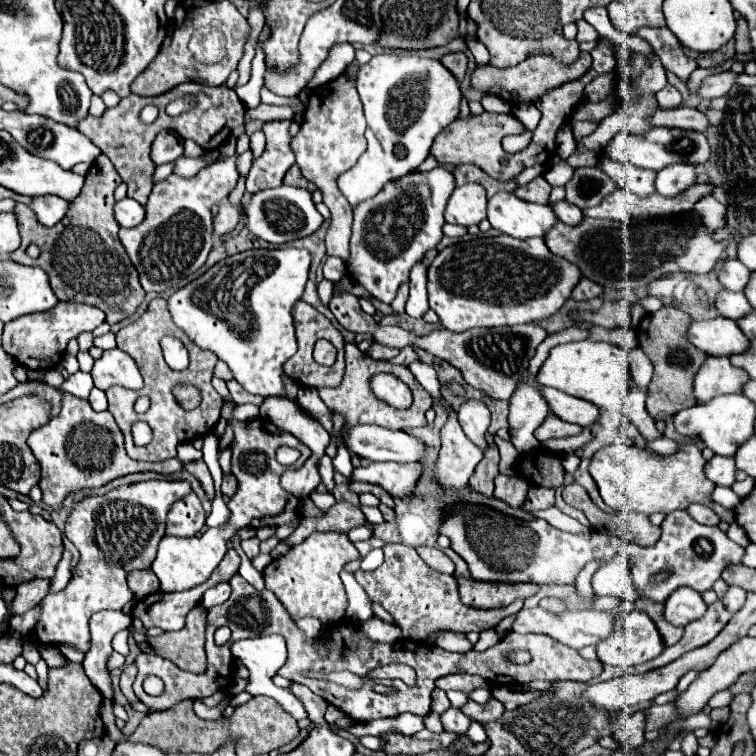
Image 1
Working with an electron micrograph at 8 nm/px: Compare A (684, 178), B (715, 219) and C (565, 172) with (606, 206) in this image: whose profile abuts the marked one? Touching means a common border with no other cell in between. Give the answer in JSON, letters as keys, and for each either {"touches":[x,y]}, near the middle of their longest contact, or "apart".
{"A":{"touches":[674,195]},"B":{"touches":[699,199]},"C":"apart"}

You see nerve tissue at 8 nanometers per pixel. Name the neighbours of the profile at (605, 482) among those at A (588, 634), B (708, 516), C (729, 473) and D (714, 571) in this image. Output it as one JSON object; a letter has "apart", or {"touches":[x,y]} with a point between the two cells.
{"A":"apart","B":{"touches":[701,503]},"C":{"touches":[707,476]},"D":{"touches":[676,510]}}

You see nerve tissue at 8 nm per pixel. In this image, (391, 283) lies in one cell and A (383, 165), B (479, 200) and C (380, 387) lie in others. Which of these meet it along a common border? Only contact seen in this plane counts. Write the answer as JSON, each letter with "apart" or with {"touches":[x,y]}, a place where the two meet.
{"A":{"touches":[383,186]},"B":{"touches":[446,205]},"C":"apart"}

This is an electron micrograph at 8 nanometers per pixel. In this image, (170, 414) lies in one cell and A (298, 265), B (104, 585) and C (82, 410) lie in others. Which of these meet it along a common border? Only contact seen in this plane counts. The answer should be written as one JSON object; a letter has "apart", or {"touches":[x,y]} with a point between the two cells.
{"A":{"touches":[187,334]},"B":"apart","C":{"touches":[125,448]}}

